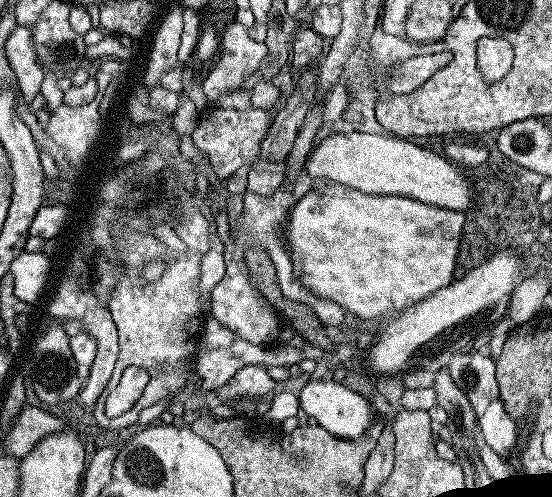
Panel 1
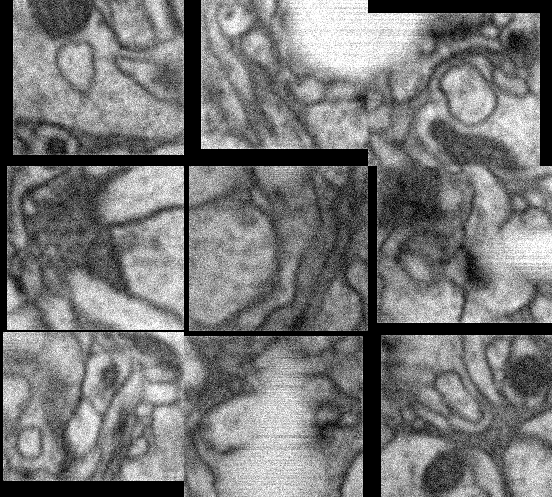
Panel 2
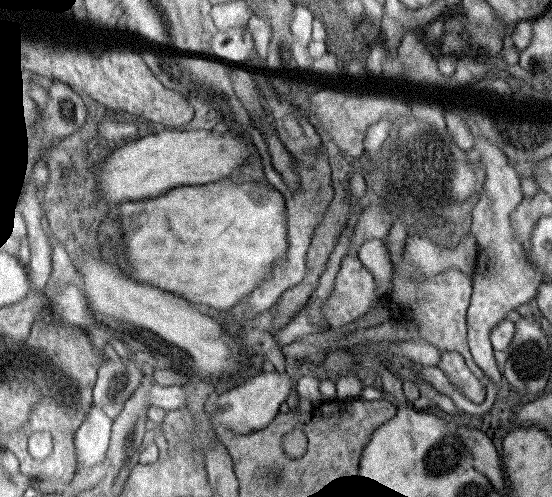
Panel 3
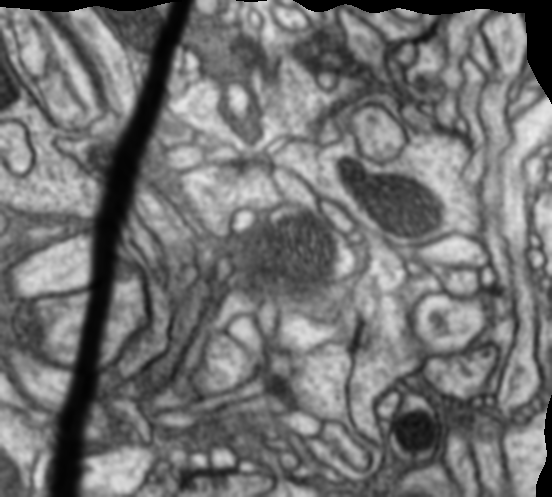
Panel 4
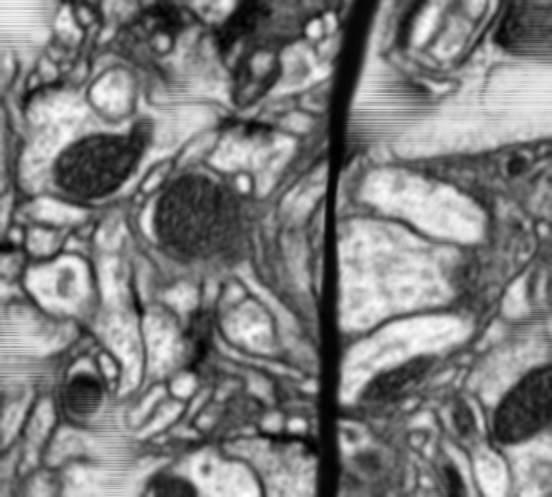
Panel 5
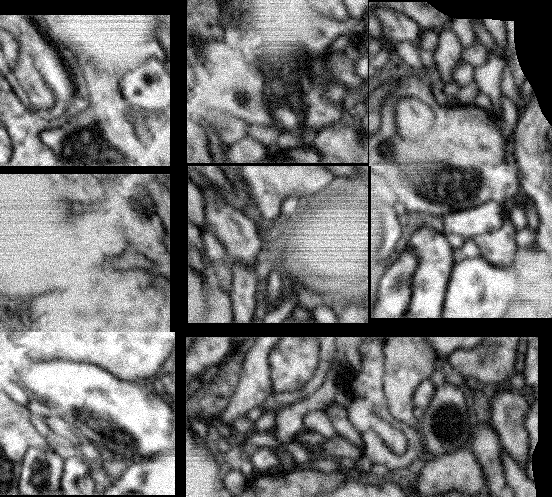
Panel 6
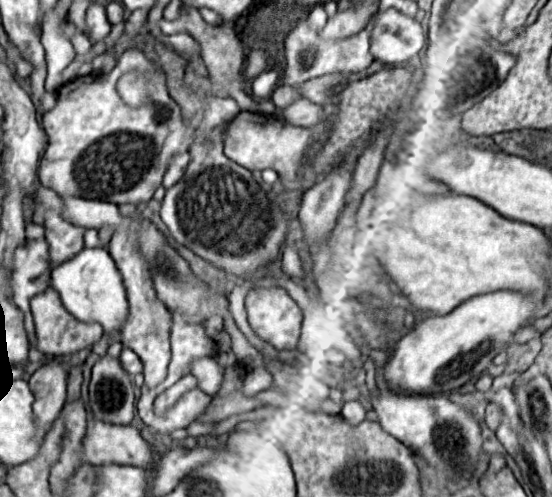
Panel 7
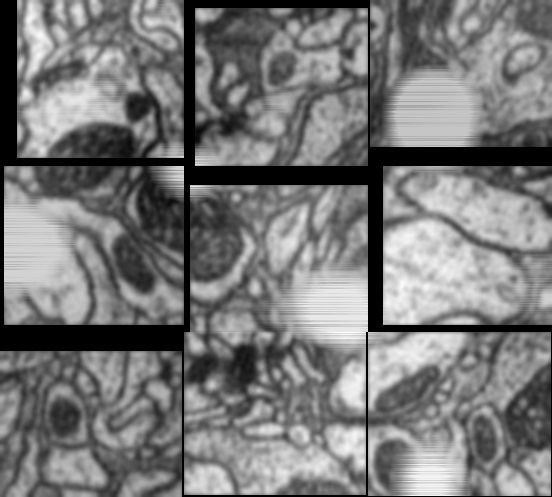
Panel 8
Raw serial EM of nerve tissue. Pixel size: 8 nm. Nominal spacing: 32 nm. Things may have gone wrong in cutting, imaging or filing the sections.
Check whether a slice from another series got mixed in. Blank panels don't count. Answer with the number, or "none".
none

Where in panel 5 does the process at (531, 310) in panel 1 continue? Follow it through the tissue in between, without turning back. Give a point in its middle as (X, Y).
(497, 331)

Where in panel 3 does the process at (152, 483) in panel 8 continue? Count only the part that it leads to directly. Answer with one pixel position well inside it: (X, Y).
(484, 458)

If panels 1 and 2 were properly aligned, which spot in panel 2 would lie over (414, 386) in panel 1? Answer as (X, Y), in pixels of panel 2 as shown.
(166, 380)

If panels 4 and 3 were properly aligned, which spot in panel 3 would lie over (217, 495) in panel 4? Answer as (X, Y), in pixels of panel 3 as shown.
(342, 422)

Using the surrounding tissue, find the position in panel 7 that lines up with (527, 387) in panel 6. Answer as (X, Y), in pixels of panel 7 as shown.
(27, 363)

